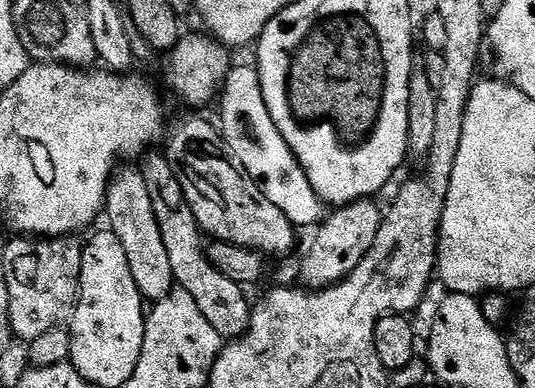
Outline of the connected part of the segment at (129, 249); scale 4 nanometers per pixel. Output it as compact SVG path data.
M142 169L127 170L114 179L105 203L105 218L108 218L110 230L121 240L125 247L125 257L129 259L129 268L133 272L133 280L140 294L148 303L154 304L162 300L166 294L176 289L173 267L169 264L169 252L165 252L165 240L161 240L161 228L157 228L157 212L153 212L153 200L149 200L149 188L143 179Z

